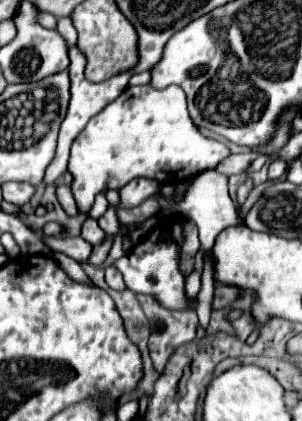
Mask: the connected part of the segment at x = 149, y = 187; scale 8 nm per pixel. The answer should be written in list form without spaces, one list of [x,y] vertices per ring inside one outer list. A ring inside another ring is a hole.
[[[132,179],[120,189],[120,203],[116,209],[132,209],[136,207],[136,203],[143,203],[159,190],[160,183],[154,179]]]

